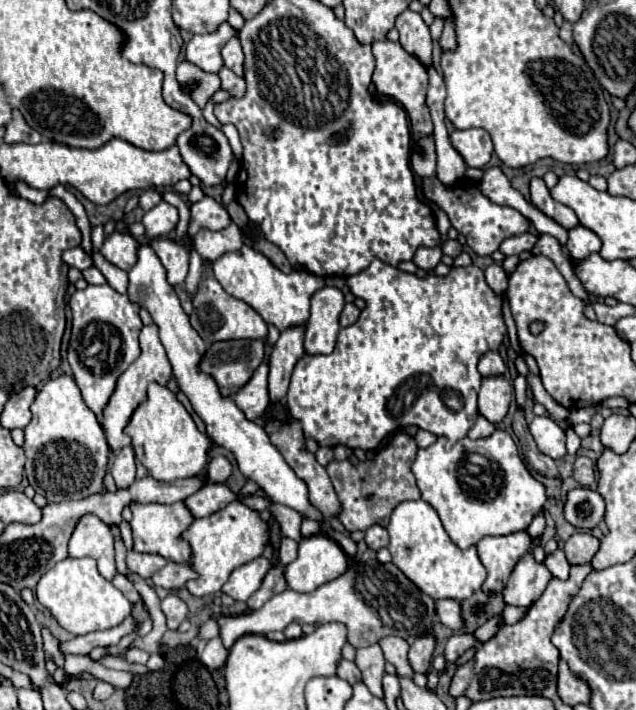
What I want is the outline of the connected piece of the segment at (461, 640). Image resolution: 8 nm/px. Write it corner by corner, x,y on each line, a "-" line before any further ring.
454,634
450,640
448,640
448,644
446,644
446,650
444,650
444,656
446,656
446,660
448,662
456,662
456,658
460,656
460,654
464,654
470,646
476,646
478,644
478,640
474,638
474,634

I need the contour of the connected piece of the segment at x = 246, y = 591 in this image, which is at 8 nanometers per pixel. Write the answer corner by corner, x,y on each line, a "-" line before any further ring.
264,556
254,558
242,566
238,566
228,582
222,586
222,592
232,596
238,602
246,602
262,584
266,572
270,570
270,560
266,560

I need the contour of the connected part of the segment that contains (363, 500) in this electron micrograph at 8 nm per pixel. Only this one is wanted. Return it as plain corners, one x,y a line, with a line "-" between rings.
396,432
390,438
390,442
384,448
380,448
370,460
362,460
358,464
352,464
350,460
342,460
342,462
332,460
326,466
342,506
336,518
342,522
342,526
348,532
354,532
354,530
364,532
374,524
380,524
386,528
390,522
392,510
400,502
420,498
420,490
416,490
416,480
412,478
412,472
410,472
410,466
416,458
416,450
418,446
412,436
404,432

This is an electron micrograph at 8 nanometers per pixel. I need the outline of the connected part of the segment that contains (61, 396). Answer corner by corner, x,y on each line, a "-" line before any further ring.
72,376
46,380
32,404
32,420
26,426
26,476
30,486
46,496
48,502
86,498
104,492
102,478
108,464
108,444
96,414
84,406
80,390

